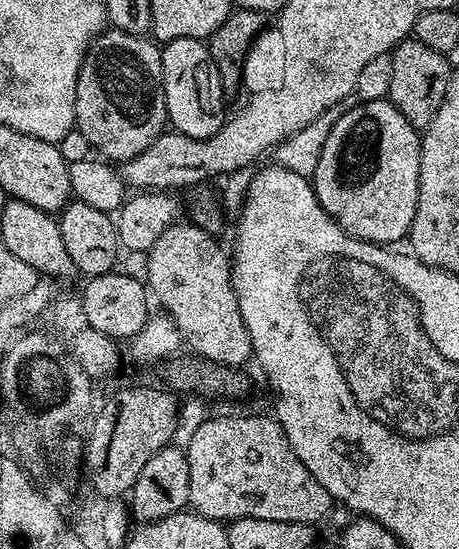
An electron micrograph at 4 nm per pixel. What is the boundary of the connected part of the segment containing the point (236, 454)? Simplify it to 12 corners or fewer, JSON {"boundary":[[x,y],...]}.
{"boundary":[[274,415],[206,418],[185,446],[211,520],[326,521],[329,490]]}

